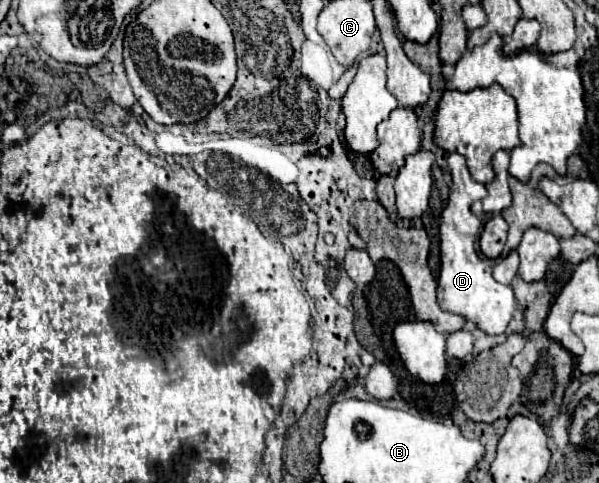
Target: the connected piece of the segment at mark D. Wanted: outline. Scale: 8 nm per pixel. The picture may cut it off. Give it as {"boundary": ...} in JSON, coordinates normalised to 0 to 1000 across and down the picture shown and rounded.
{"boundary":[[[763,315],[750,319],[746,340],[756,360],[756,385],[750,402],[750,418],[736,443],[733,468],[735,495],[735,567],[730,588],[730,621],[736,642],[756,646],[773,654],[776,663],[786,663],[796,671],[800,683],[806,683],[816,696],[840,692],[863,629],[853,592],[826,584],[820,571],[820,547],[803,538],[793,518],[793,497],[803,472],[803,455],[786,439],[790,414],[810,410],[813,393],[803,377],[793,377],[780,352],[776,327]]]}

